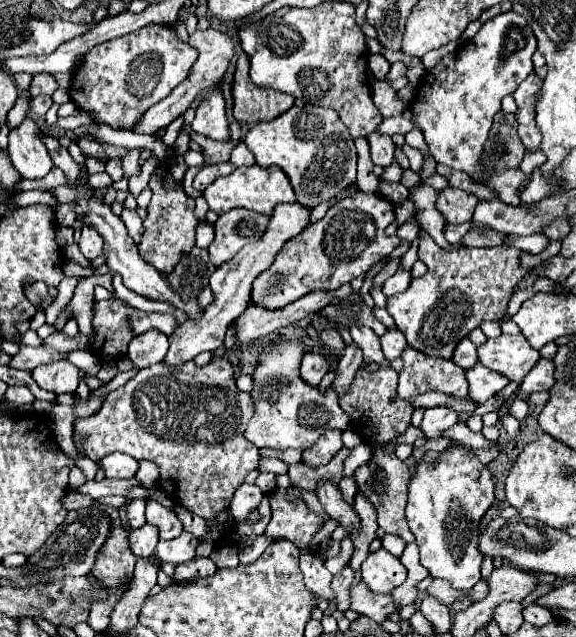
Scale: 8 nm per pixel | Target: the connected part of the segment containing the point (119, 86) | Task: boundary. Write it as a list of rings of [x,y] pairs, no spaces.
[[[144,26],[122,38],[94,46],[74,70],[70,100],[96,124],[132,130],[144,112],[166,98],[186,76],[196,60],[196,50],[178,40],[170,26]]]

